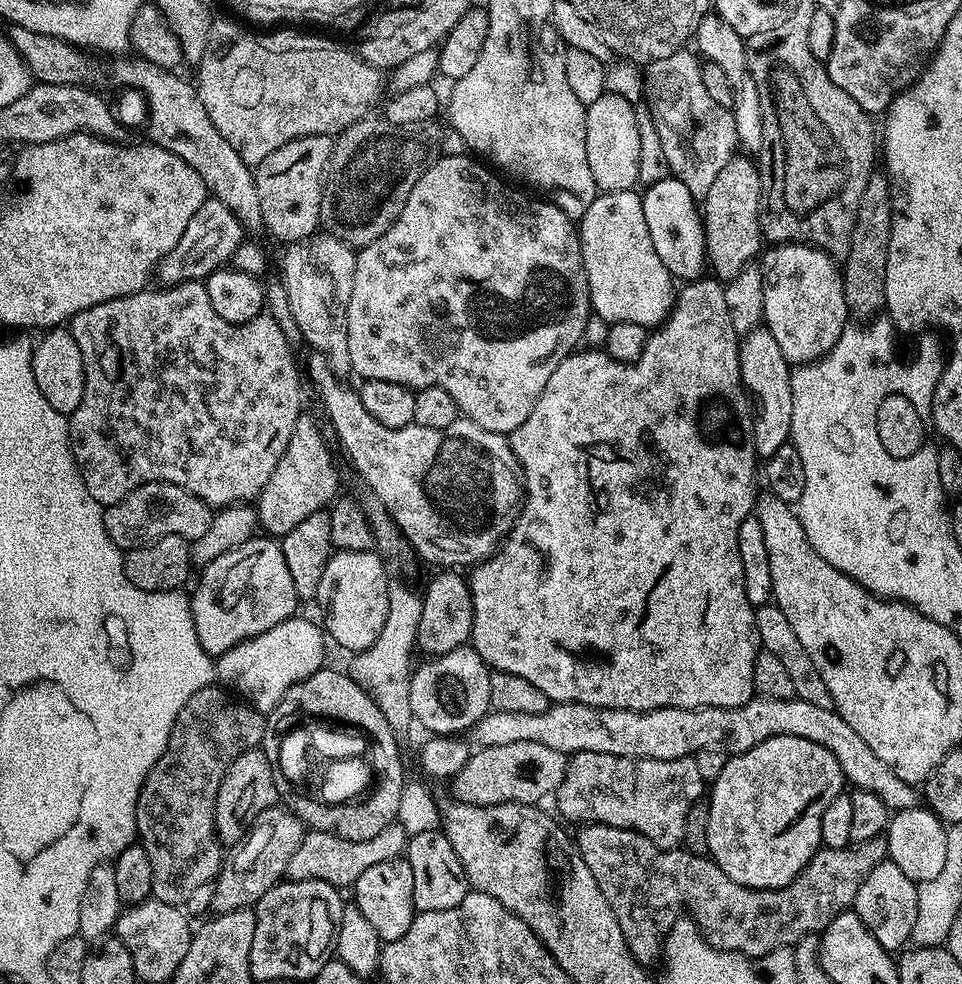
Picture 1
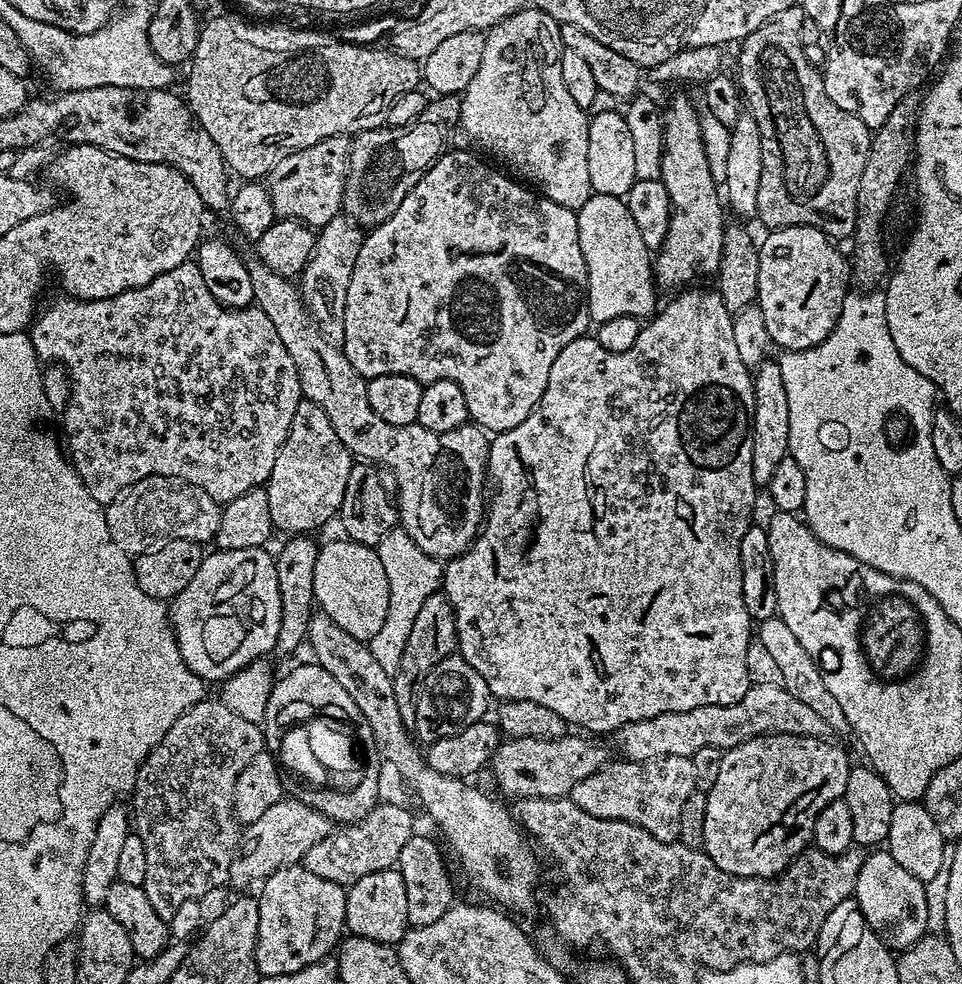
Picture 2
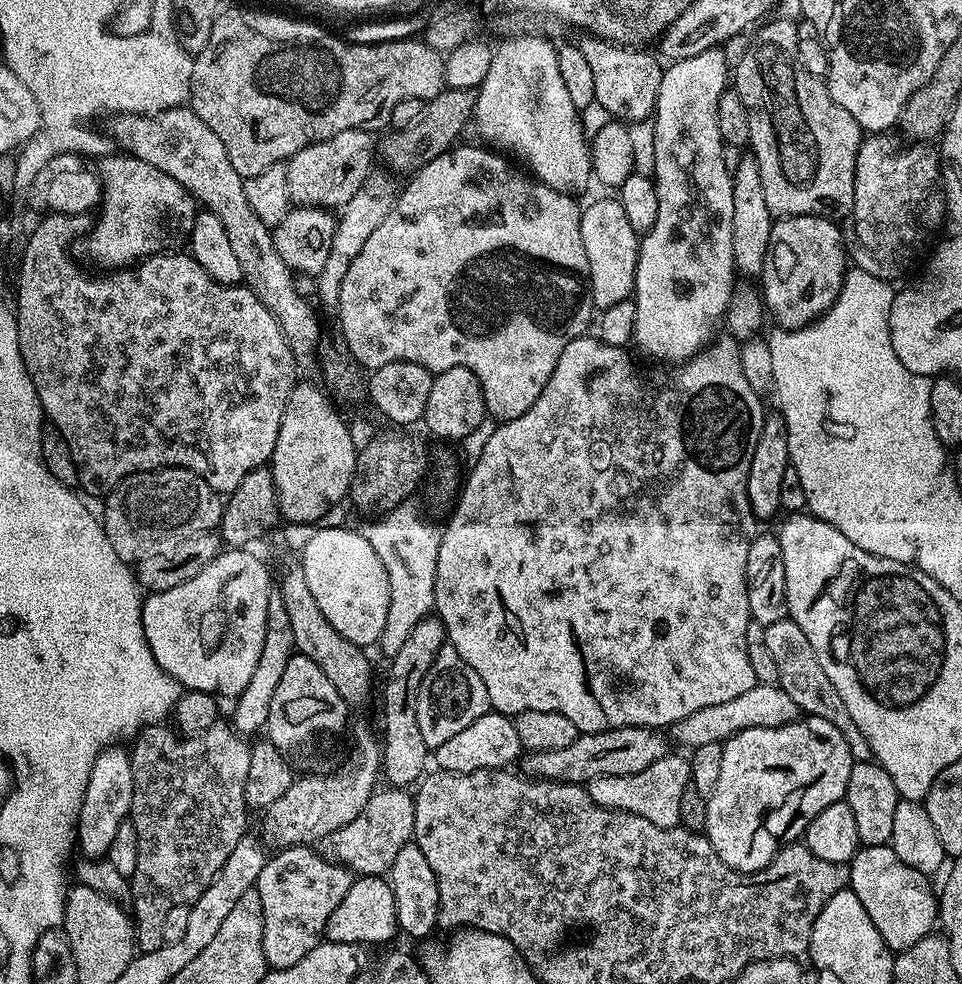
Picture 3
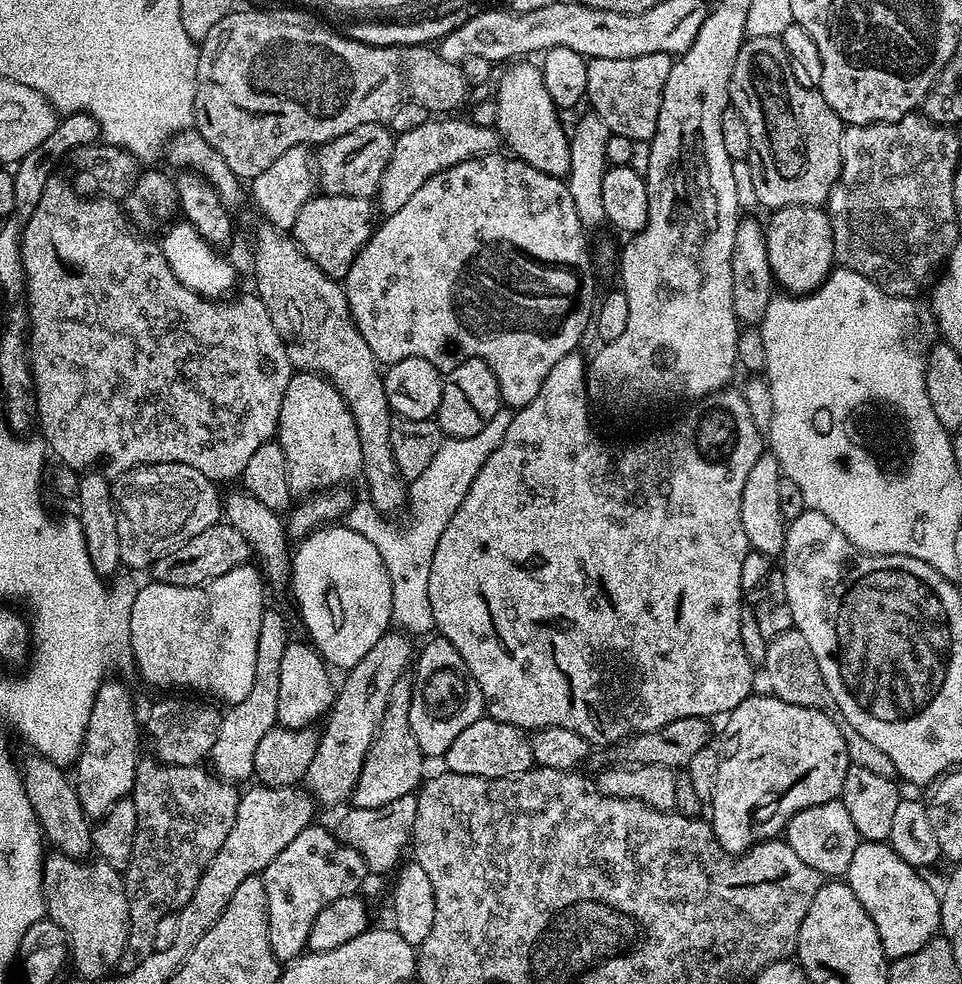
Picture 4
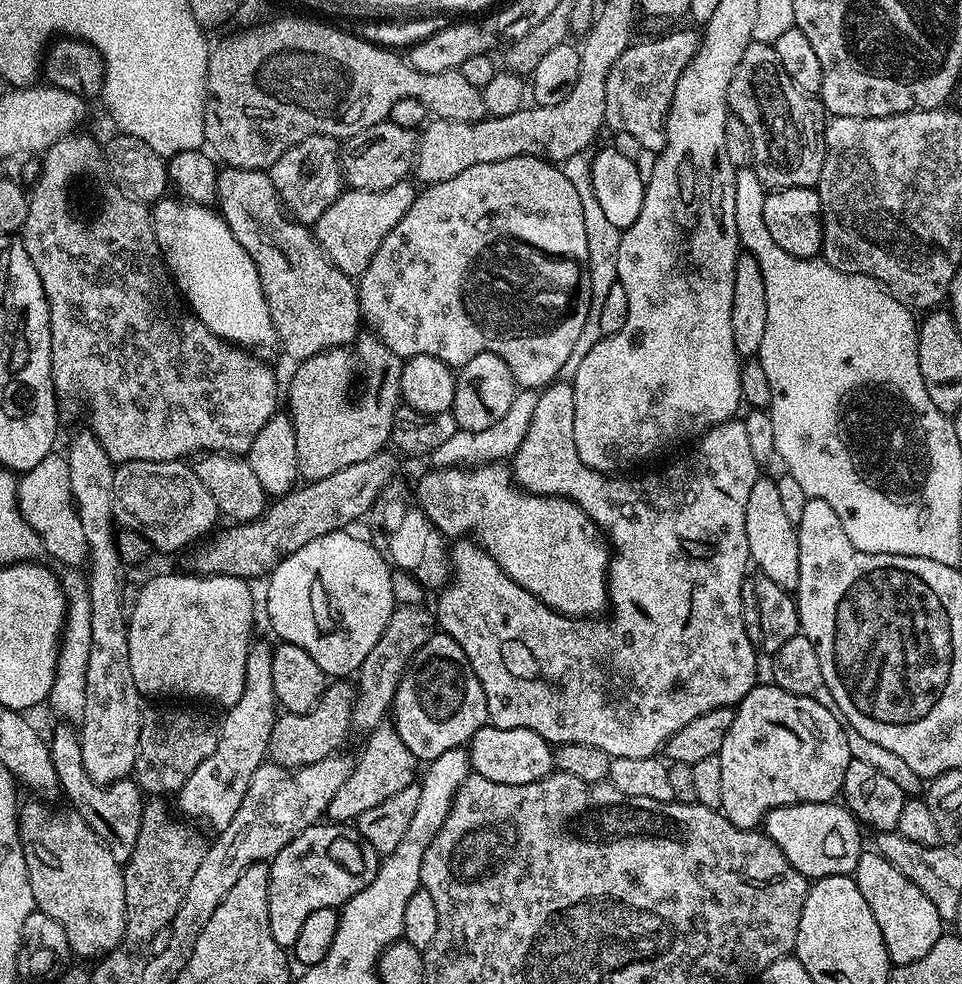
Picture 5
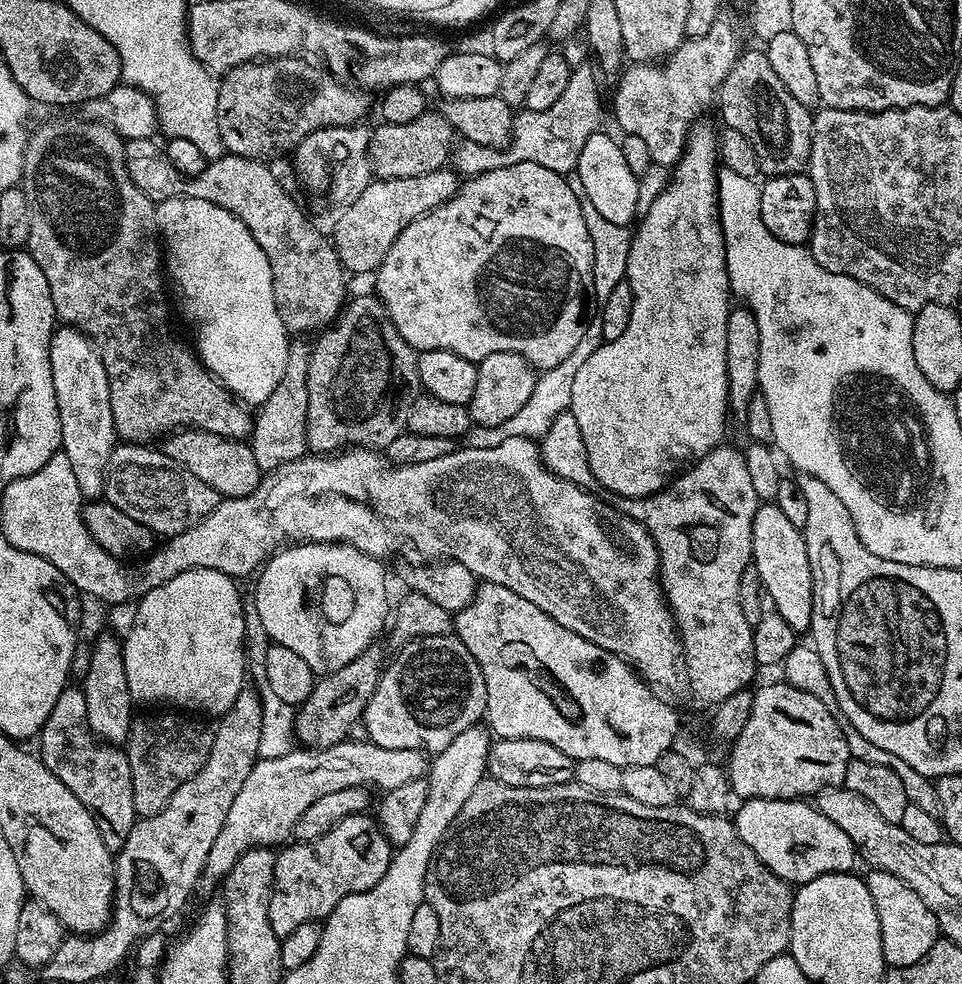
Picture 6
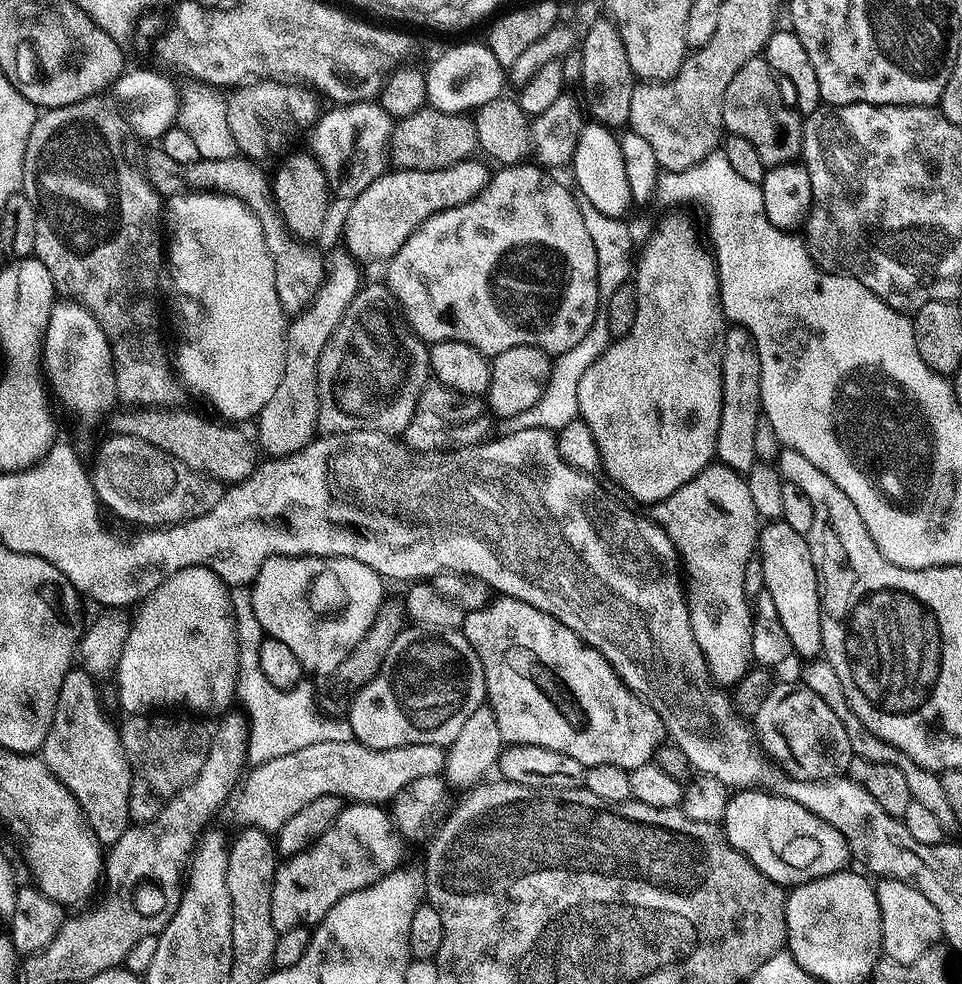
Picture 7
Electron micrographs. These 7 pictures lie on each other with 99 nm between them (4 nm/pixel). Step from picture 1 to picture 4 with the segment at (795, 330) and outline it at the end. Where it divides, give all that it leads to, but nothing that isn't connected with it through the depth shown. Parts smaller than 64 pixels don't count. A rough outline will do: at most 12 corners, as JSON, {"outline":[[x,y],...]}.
{"outline":[[786,206],[766,220],[777,285],[812,292],[837,263],[823,207]]}

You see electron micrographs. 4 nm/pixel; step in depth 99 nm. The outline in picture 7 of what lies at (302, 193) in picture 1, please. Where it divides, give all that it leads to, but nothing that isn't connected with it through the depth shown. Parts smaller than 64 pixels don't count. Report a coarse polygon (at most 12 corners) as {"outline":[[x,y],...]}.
{"outline":[[431,106],[395,121],[396,168],[438,170],[477,151],[476,122]]}

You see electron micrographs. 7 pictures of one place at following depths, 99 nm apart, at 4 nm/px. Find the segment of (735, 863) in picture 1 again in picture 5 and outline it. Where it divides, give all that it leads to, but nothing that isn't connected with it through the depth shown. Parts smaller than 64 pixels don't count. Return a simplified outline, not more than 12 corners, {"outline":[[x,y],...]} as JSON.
{"outline":[[771,682],[735,705],[719,811],[756,830],[841,795],[841,717]]}

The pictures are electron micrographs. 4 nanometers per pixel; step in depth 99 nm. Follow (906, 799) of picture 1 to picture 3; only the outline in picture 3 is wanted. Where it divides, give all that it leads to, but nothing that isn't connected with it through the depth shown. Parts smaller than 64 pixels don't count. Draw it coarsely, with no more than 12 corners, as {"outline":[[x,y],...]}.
{"outline":[[779,684],[694,710],[671,725],[687,750],[801,715]]}

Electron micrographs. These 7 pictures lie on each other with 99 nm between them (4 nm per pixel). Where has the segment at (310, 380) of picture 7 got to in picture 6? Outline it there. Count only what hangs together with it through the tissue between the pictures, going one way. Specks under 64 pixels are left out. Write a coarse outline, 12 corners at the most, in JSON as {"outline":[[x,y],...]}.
{"outline":[[289,343],[250,443],[261,473],[308,452],[312,349]]}

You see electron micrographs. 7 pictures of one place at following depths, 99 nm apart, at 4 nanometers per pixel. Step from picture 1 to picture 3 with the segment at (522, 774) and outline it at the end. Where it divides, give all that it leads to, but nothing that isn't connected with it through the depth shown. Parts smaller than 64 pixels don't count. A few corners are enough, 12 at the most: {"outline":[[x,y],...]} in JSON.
{"outline":[[655,728],[577,734],[529,752],[523,775],[587,785],[638,774],[669,755]]}

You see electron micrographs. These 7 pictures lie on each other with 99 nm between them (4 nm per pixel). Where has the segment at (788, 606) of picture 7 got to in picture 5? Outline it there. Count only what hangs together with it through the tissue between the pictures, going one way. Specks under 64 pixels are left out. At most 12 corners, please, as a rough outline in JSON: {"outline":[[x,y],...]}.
{"outline":[[775,479],[754,482],[746,542],[759,575],[792,590],[798,534]]}

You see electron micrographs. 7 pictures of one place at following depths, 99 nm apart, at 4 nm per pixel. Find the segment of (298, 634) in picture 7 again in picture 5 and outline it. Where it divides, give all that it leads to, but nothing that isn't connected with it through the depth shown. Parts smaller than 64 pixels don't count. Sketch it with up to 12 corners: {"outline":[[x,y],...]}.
{"outline":[[331,532],[266,580],[268,620],[328,678],[398,607],[375,543]]}

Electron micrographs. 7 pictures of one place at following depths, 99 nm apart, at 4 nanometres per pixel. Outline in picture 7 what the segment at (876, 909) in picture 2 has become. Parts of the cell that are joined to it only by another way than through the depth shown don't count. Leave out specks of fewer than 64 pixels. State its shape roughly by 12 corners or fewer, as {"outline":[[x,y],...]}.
{"outline":[[877,879],[882,952],[903,964],[941,943],[922,890]]}

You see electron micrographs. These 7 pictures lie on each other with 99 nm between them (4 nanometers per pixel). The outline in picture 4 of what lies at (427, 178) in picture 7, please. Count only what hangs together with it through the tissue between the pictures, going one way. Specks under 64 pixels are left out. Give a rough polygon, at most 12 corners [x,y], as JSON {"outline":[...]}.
{"outline":[[316,194],[290,235],[343,281],[374,231],[373,201]]}

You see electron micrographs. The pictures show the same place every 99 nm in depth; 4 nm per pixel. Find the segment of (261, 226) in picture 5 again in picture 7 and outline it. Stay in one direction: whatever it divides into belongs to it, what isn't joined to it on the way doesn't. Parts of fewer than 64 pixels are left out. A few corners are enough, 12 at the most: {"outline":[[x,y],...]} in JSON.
{"outline":[[210,160],[209,189],[260,219],[285,313],[324,279],[321,253],[286,230],[259,163]]}

